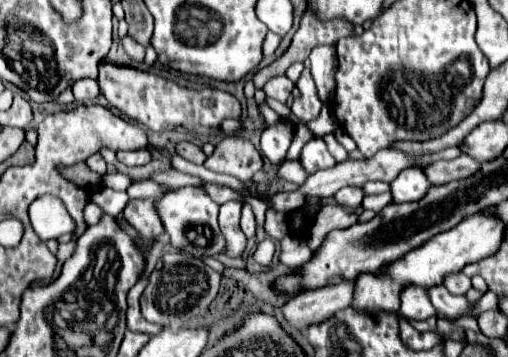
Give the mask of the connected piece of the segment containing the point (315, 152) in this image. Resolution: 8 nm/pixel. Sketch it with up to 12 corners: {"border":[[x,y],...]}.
{"border":[[313,137],[299,155],[311,175],[329,169],[335,159],[321,137]]}

